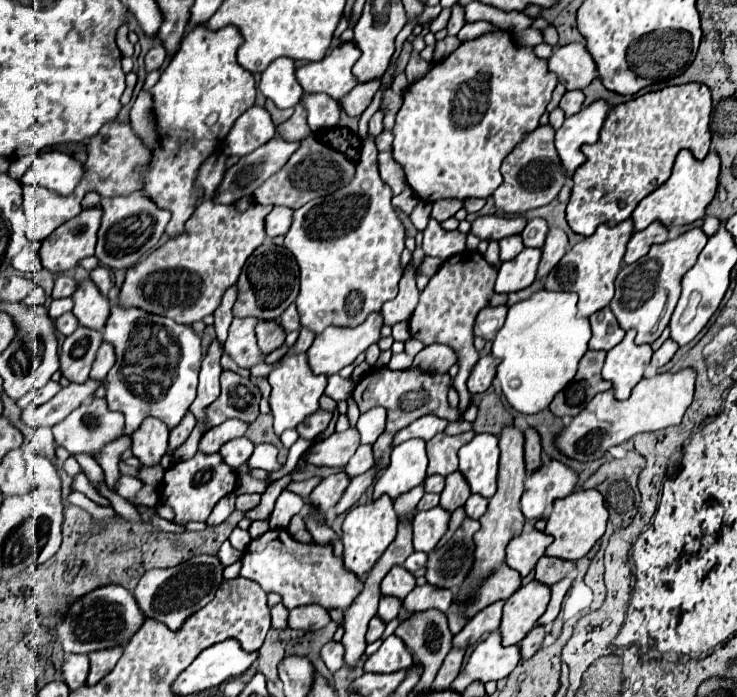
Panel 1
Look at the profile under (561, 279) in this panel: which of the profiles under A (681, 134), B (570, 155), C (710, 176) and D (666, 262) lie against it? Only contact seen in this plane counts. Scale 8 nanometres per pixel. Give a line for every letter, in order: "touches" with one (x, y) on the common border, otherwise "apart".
A: touches (608, 224)
B: apart
C: touches (633, 223)
D: touches (614, 284)

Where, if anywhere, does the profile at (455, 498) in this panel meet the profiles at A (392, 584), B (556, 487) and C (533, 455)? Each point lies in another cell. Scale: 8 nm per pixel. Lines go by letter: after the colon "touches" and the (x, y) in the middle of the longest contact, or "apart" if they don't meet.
A: apart
B: apart
C: apart

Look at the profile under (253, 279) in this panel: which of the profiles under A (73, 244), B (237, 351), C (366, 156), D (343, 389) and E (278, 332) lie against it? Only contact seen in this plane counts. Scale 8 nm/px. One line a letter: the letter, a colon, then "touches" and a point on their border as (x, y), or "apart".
A: apart
B: touches (247, 316)
C: touches (298, 268)
D: apart
E: touches (268, 319)

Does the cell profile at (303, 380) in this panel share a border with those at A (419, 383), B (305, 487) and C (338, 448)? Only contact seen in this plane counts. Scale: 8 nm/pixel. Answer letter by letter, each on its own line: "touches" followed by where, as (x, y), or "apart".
A: apart
B: apart
C: apart

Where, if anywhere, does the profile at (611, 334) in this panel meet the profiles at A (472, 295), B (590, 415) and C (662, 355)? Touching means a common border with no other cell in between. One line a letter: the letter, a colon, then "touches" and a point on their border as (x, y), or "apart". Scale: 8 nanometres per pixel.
A: apart
B: apart
C: apart

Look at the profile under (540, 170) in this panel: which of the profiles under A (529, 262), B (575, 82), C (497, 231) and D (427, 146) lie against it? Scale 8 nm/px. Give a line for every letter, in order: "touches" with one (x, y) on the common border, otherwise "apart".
A: apart
B: apart
C: touches (513, 215)
D: touches (505, 157)

